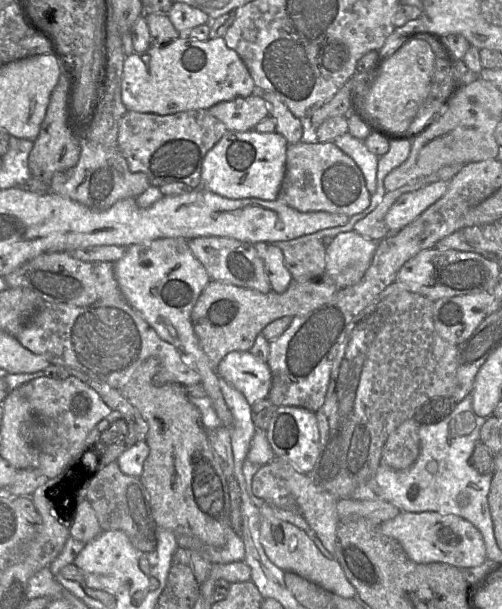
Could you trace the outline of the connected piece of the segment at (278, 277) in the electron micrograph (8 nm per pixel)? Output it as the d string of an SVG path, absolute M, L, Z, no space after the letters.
M258 242L253 245L264 263L271 290L276 293L284 293L292 282L293 277L285 266L282 250L266 242Z

